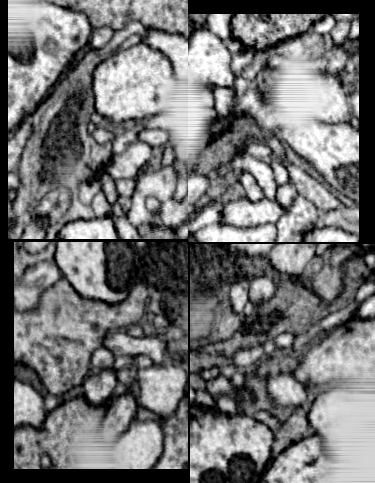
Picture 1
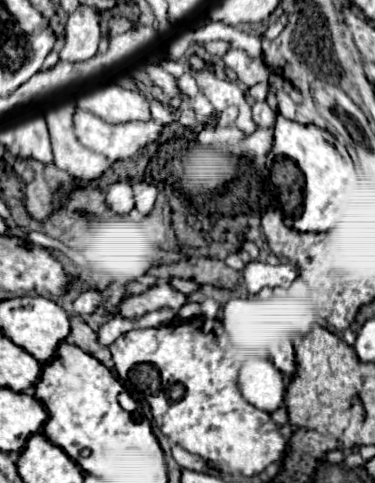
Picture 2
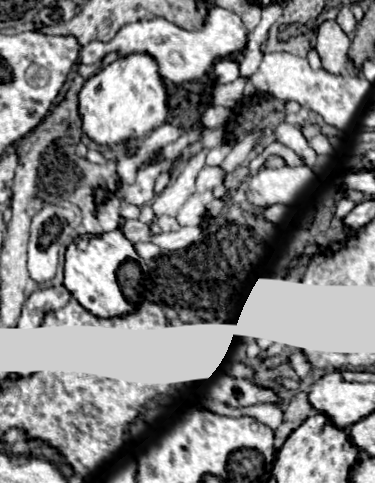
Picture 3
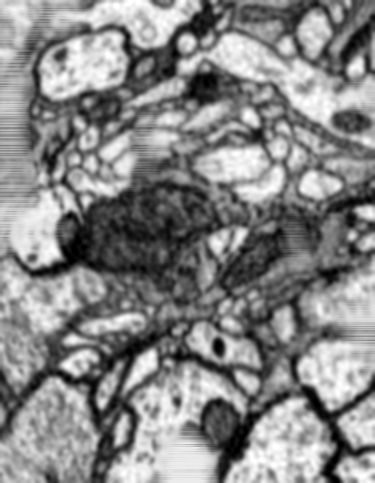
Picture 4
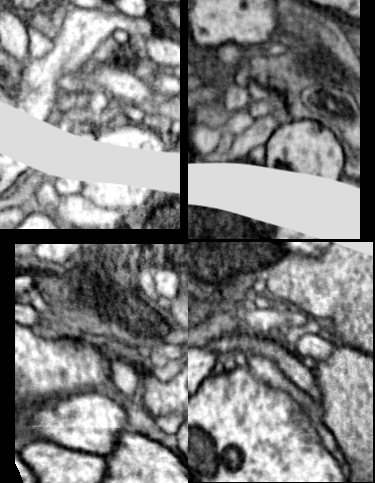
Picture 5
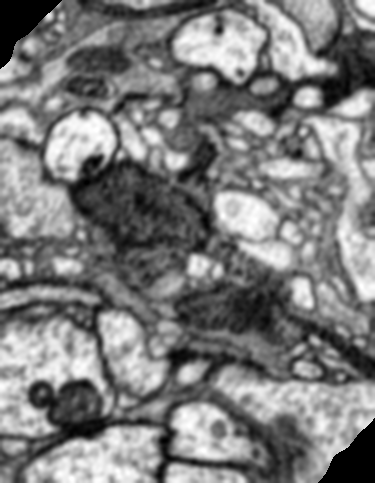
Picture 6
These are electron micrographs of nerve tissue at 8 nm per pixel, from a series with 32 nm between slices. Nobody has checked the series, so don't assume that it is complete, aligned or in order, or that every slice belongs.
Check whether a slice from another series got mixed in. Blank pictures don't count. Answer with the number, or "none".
none

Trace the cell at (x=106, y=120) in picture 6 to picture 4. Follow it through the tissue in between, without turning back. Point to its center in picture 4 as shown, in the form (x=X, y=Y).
(x=43, y=231)

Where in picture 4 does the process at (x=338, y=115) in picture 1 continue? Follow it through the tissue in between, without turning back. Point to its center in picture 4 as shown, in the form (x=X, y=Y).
(x=314, y=29)

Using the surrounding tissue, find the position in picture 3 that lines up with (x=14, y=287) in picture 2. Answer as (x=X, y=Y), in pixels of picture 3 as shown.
(x=356, y=364)

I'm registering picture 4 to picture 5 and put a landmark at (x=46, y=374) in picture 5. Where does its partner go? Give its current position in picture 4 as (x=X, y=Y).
(x=370, y=302)

